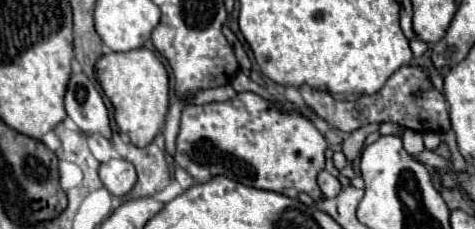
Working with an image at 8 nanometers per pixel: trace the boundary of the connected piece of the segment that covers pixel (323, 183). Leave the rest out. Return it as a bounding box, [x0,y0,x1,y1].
[318,170,342,198]

